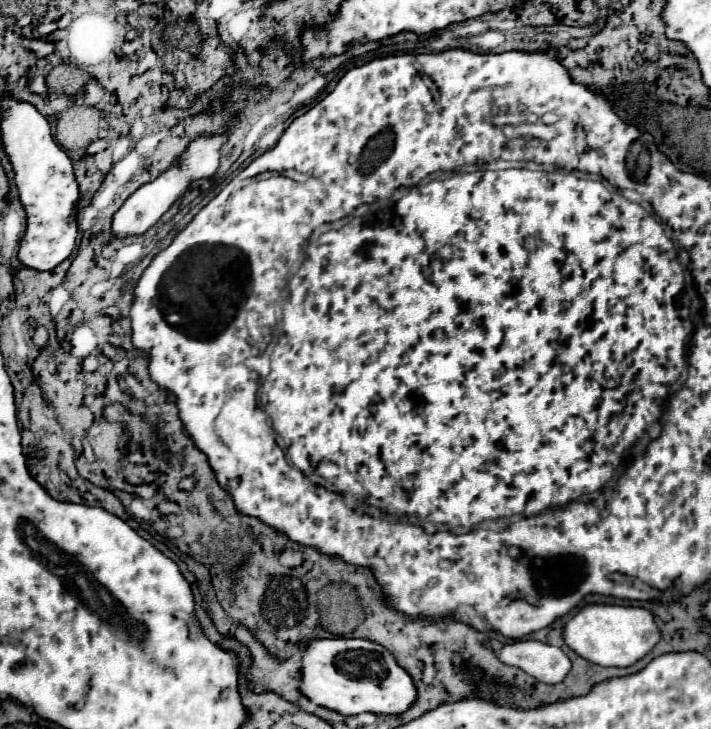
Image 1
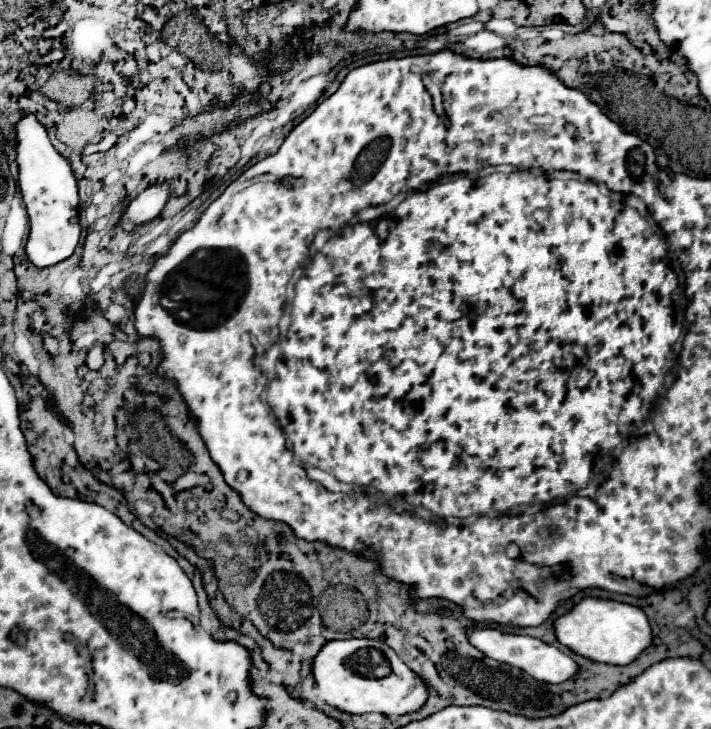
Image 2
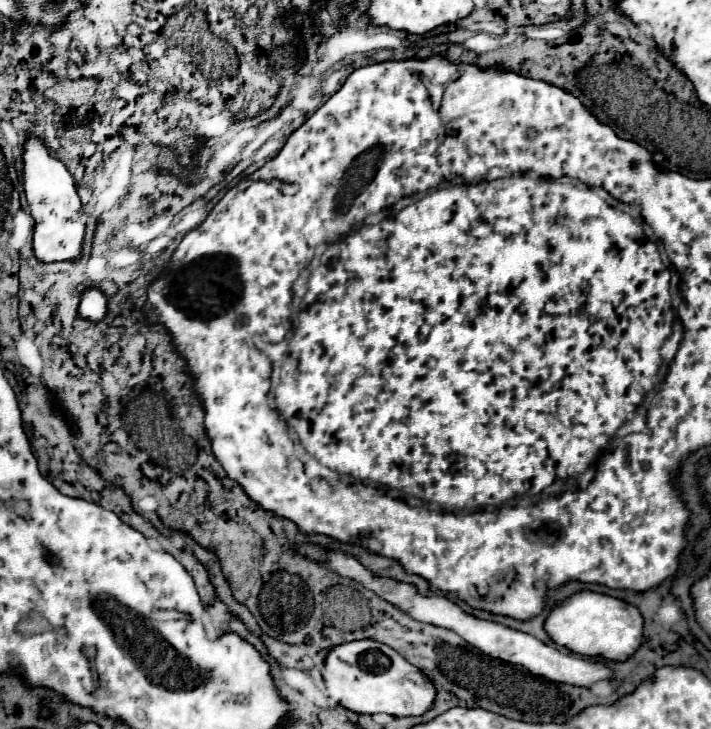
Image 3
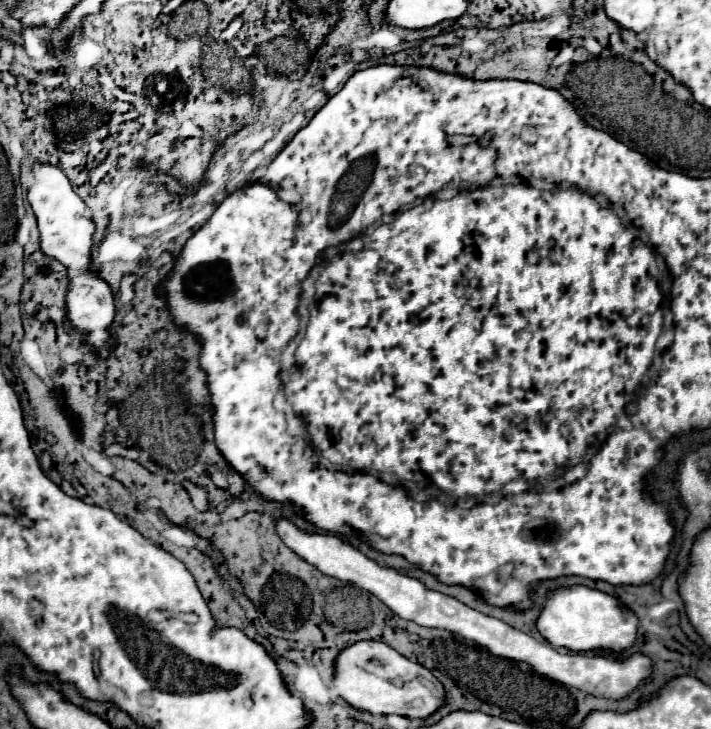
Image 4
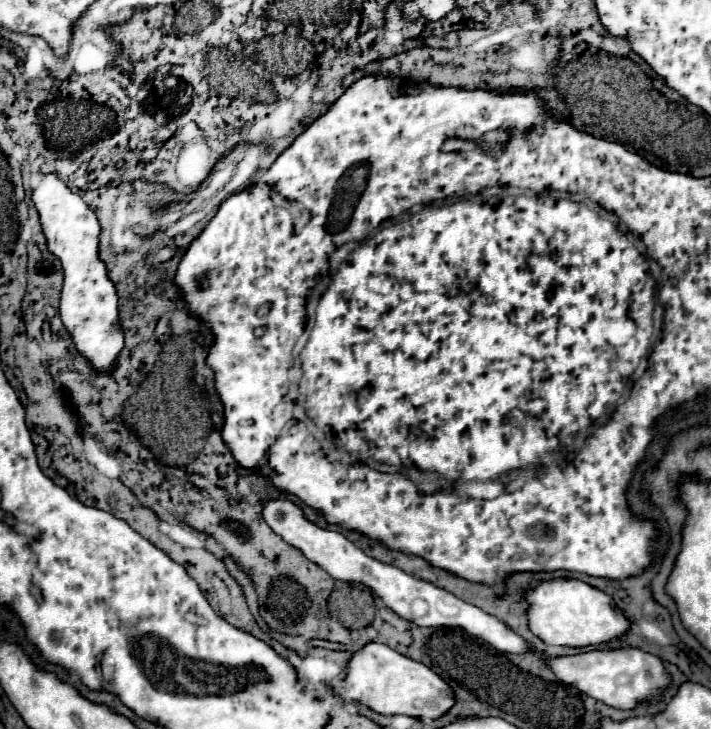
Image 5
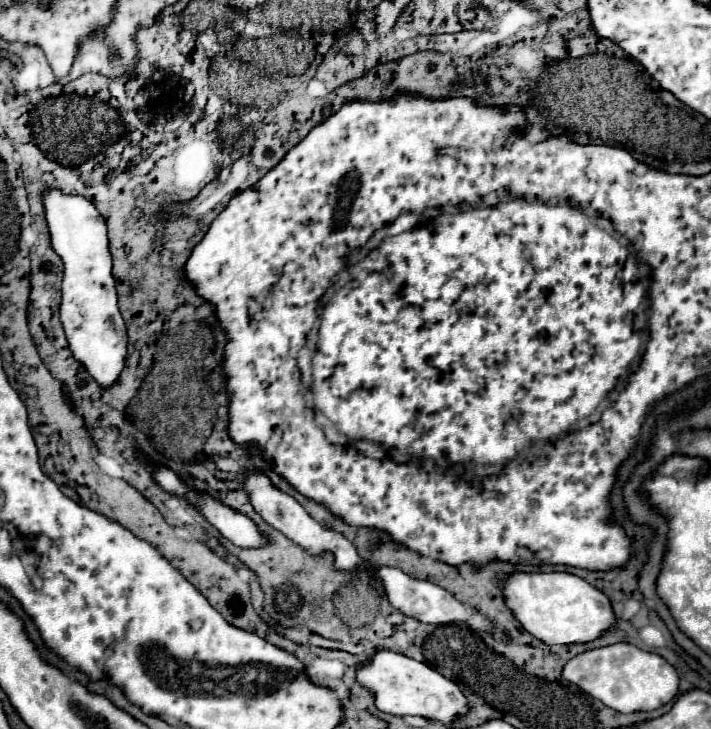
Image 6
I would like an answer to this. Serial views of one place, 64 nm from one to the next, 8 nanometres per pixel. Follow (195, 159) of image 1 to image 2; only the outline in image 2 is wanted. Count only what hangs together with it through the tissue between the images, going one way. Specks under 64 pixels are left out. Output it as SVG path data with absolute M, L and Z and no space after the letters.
M166 182L144 190L140 196L136 196L128 204L128 208L122 216L122 224L128 224L128 222L130 224L144 224L144 222L154 220L160 214L160 210L164 208L168 196L170 196L170 190L168 190Z

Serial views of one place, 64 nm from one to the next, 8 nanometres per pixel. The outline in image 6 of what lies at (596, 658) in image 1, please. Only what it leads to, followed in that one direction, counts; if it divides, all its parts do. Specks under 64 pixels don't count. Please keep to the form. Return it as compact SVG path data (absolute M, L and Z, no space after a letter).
M512 572L500 580L500 590L512 616L544 644L590 642L614 624L610 600L592 584L568 572Z

